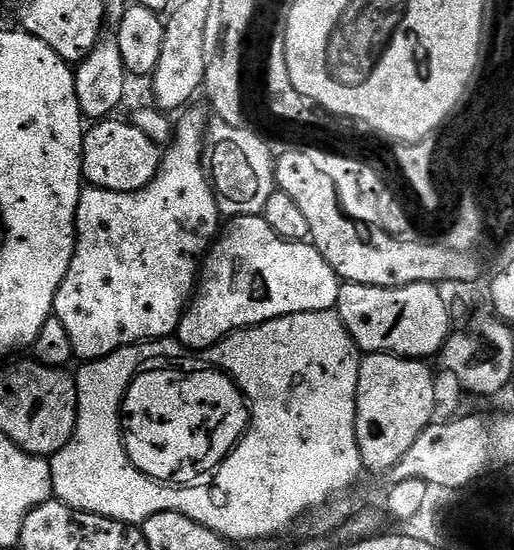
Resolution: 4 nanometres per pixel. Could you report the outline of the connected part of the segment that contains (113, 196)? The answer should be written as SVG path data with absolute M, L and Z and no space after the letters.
M189 106L179 116L181 119L177 118L175 120L172 142L167 144L160 161L158 173L152 178L150 185L146 185L140 191L131 191L130 193L103 191L101 187L88 185L80 192L80 200L76 210L76 256L70 261L70 269L58 289L54 308L55 319L62 321L62 325L66 325L66 333L70 337L72 353L77 360L105 359L108 355L121 351L124 347L149 341L164 341L175 336L180 318L184 316L184 312L196 290L202 260L208 254L222 227L220 207L216 204L216 192L212 189L212 181L209 172L206 170L206 136L210 131L210 115L203 106L201 106L202 108L196 106Z

